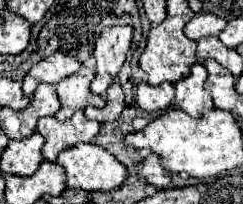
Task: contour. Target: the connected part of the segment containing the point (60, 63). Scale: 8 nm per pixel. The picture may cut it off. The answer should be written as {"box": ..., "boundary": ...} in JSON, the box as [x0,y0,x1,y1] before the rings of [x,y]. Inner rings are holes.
{"box":[23,53,81,97],"boundary":[[[53,53],[47,59],[39,61],[37,65],[33,65],[29,69],[29,73],[23,77],[23,93],[27,97],[31,97],[31,93],[35,91],[37,85],[41,83],[51,83],[57,85],[59,81],[63,81],[65,77],[77,73],[81,67],[81,63],[77,59],[73,59],[71,55],[63,55],[63,53]]]}

